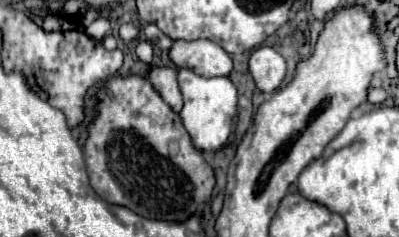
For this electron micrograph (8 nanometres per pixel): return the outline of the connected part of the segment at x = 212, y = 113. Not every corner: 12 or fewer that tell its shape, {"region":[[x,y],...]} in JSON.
{"region":[[178,69],[180,117],[206,153],[230,137],[238,95],[228,77]]}

